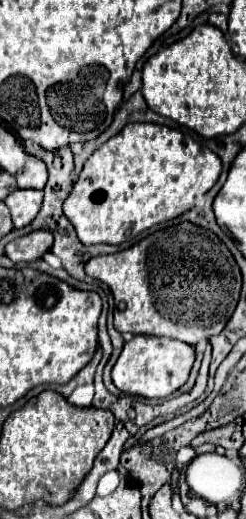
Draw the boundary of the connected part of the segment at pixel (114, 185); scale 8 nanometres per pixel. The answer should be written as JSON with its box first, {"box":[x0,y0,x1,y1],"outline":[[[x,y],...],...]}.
{"box":[63,123,221,245],"outline":[[[127,123],[121,133],[111,137],[87,159],[79,181],[73,185],[69,197],[63,203],[63,211],[73,223],[83,245],[119,245],[125,239],[133,239],[141,231],[157,223],[175,219],[195,207],[195,203],[217,183],[219,175],[221,159],[211,149],[197,143],[193,137],[155,123]]]}

